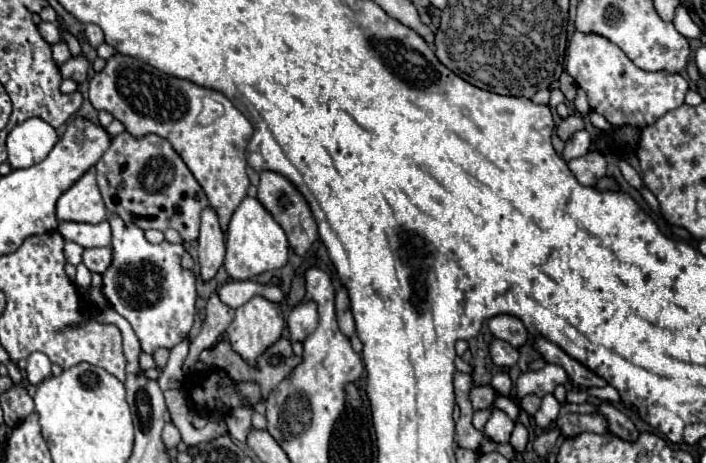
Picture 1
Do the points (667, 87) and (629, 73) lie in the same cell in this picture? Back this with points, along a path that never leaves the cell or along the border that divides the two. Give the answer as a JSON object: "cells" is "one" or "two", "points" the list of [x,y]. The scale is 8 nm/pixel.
{"cells":"one","points":[[647,86]]}

